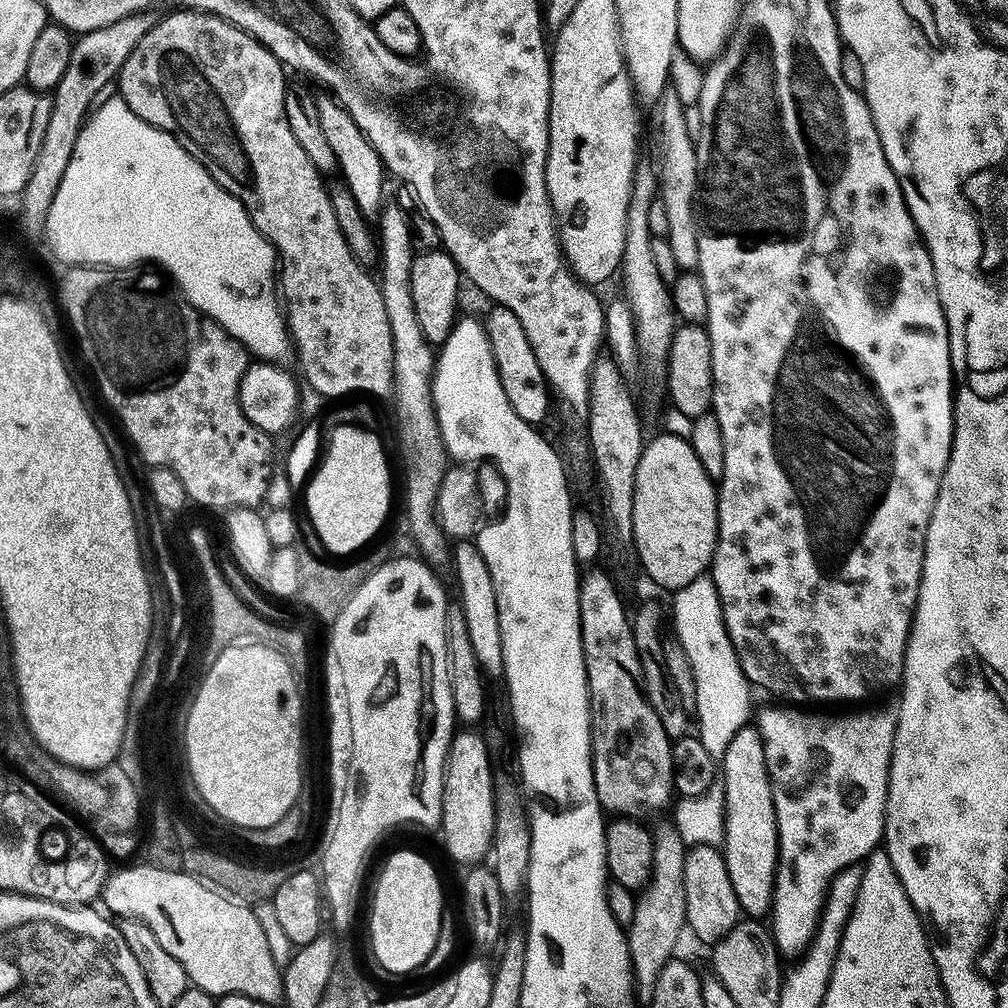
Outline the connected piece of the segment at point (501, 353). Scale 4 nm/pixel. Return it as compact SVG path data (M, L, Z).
M492 306L489 309L489 312L482 316L482 323L492 347L494 366L498 370L502 390L506 390L506 402L510 402L514 414L518 414L522 422L540 426L548 416L548 406L554 402L548 387L548 379L542 374L542 366L538 366L538 358L534 358L530 338L526 338L526 330L522 330L518 314L514 314L514 310L506 310L499 306Z

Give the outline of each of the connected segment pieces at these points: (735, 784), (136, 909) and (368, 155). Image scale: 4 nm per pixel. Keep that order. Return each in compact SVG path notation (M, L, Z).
M745 726L730 738L722 761L722 791L724 794L724 843L722 851L730 882L734 882L734 894L738 894L738 906L748 918L764 918L772 907L772 892L776 888L776 866L780 859L778 822L772 797L772 783L766 766L764 739L755 726Z
M143 866L143 868L124 868L121 872L113 871L104 883L102 904L109 908L107 911L113 917L140 920L146 926L150 926L162 950L166 950L166 954L182 962L189 981L203 992L208 992L217 998L249 996L261 1000L266 1006L281 1003L284 994L281 965L274 962L270 946L266 946L266 934L262 934L262 926L258 926L255 911L244 905L247 903L237 902L221 894L215 887L189 876L185 871L171 873Z
M322 94L316 96L318 106L318 122L322 122L322 130L326 134L326 142L330 142L330 150L334 150L336 167L342 177L342 183L349 188L358 209L364 217L379 217L385 203L384 176L386 169L380 161L380 156L374 150L372 143L366 138L364 131L356 125L354 118L341 104L337 104L331 95Z

